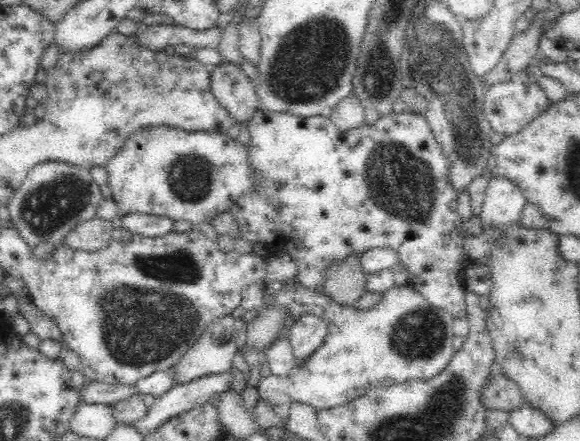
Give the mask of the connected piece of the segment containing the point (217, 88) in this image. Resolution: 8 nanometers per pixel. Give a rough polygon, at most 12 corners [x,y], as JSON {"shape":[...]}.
{"shape":[[228,62],[211,72],[210,91],[237,131],[261,107],[255,85]]}

